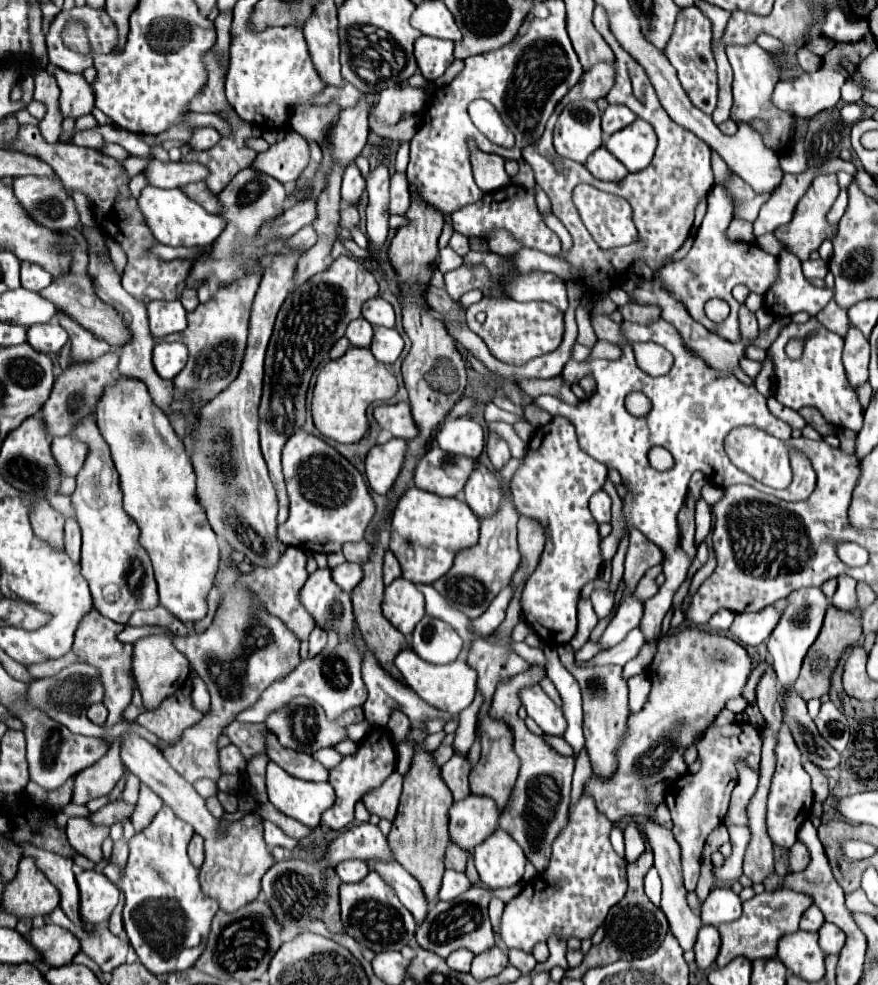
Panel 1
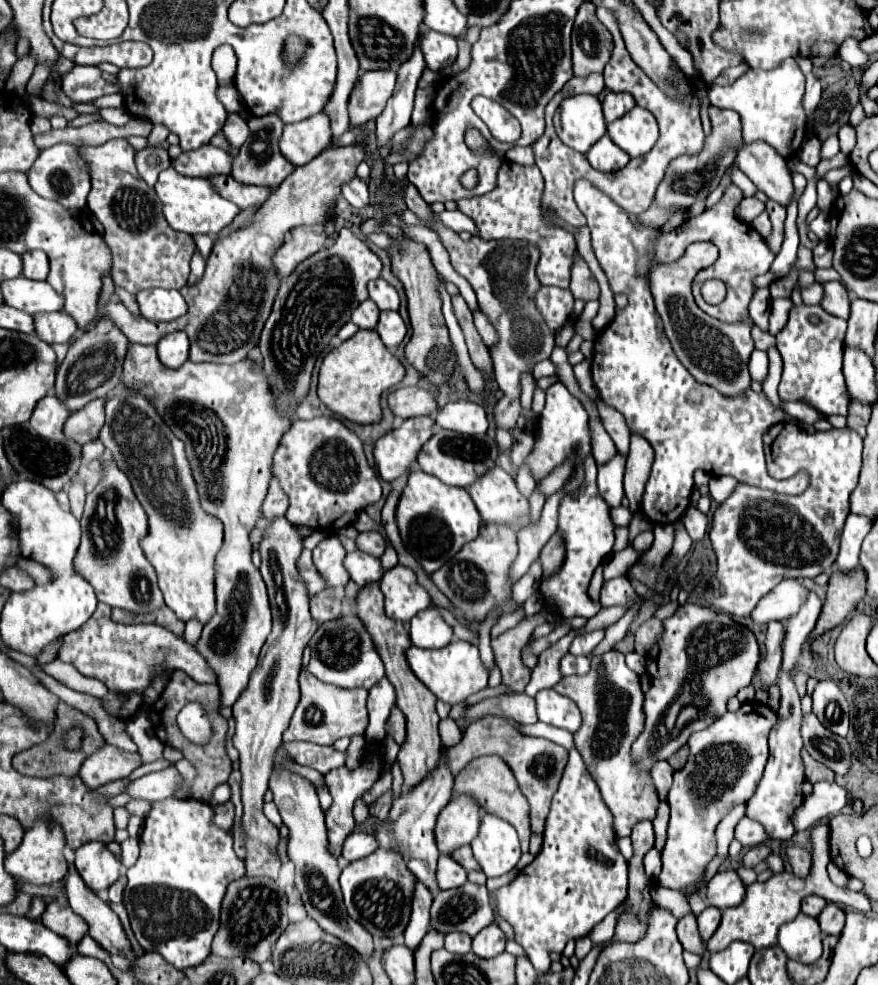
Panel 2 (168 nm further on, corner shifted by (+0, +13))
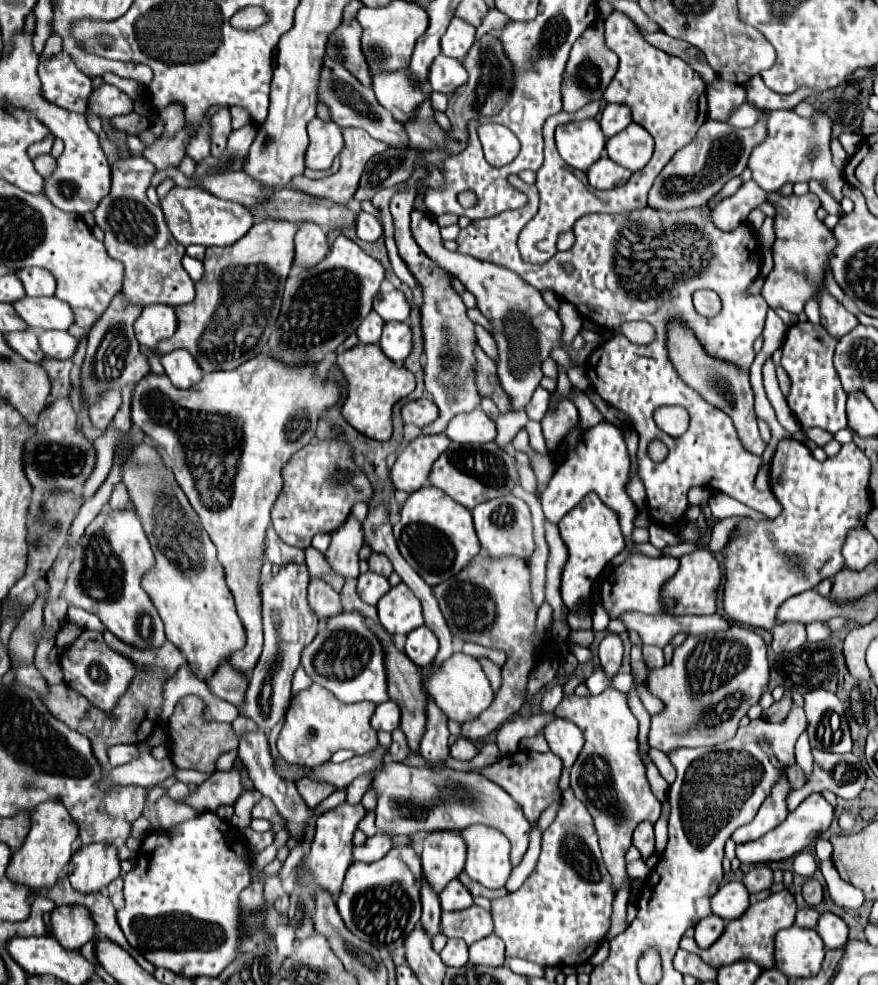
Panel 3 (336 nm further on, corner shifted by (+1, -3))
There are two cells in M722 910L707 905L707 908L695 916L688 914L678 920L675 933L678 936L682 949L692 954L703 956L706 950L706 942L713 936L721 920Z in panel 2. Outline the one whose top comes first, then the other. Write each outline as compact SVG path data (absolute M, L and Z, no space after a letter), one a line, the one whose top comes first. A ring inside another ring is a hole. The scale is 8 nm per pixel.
M707 905L707 908L696 917L698 932L701 935L701 939L707 942L711 936L713 936L721 920L722 910L714 908L714 906Z
M693 913L678 920L678 924L675 926L675 933L684 951L692 952L692 954L700 957L703 956L706 950L706 943L699 935L697 919Z

